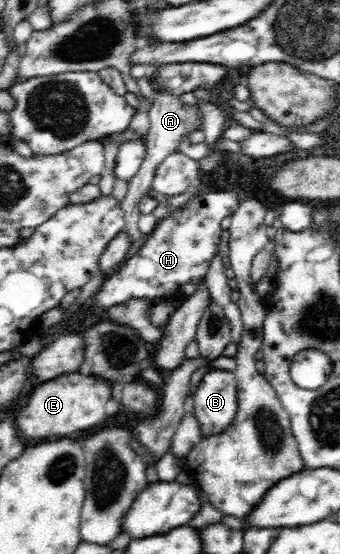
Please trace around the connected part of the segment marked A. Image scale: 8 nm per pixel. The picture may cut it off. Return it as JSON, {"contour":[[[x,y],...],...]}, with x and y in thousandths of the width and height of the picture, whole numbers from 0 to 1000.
{"contour":[[[453,117],[456,128],[441,137],[432,137],[438,144],[444,144],[444,153],[450,155],[450,179],[441,188],[441,191],[432,191],[435,209],[441,213],[441,229],[435,235],[435,240],[426,244],[429,247],[429,262],[432,262],[432,274],[421,291],[421,296],[415,298],[415,303],[403,309],[403,314],[391,316],[391,321],[376,327],[376,332],[371,339],[376,341],[376,347],[356,365],[356,379],[362,384],[362,415],[368,421],[374,421],[374,428],[379,428],[379,451],[391,455],[391,451],[424,433],[426,424],[409,417],[409,412],[403,410],[403,399],[409,397],[412,383],[409,383],[409,361],[415,361],[415,354],[426,354],[426,347],[444,341],[444,325],[450,325],[450,318],[456,318],[456,307],[491,282],[509,276],[526,274],[526,262],[532,260],[535,253],[544,253],[550,245],[576,235],[597,235],[597,224],[600,224],[600,211],[585,195],[579,191],[568,190],[550,190],[538,186],[526,179],[526,171],[521,170],[503,170],[494,162],[471,162],[471,159],[459,159],[453,152],[447,152],[447,141],[479,123],[485,117]]]}

